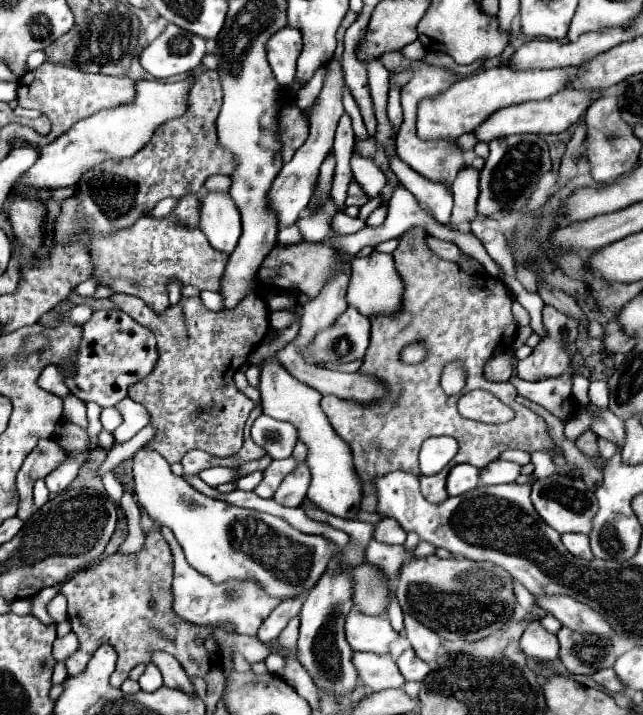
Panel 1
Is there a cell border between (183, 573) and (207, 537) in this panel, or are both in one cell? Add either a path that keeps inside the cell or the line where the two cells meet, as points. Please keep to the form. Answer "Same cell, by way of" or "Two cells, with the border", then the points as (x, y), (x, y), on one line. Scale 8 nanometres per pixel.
Two cells, with the border (162, 526), (169, 527), (174, 532), (186, 556), (186, 561), (194, 569), (207, 575), (215, 582), (244, 581)

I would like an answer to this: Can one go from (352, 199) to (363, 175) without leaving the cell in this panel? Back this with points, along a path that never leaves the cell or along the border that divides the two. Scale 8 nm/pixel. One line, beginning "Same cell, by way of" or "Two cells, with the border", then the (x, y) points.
Two cells, with the border (353, 180), (356, 181), (356, 183), (358, 183), (360, 187), (362, 187), (364, 193), (366, 193), (369, 199)

